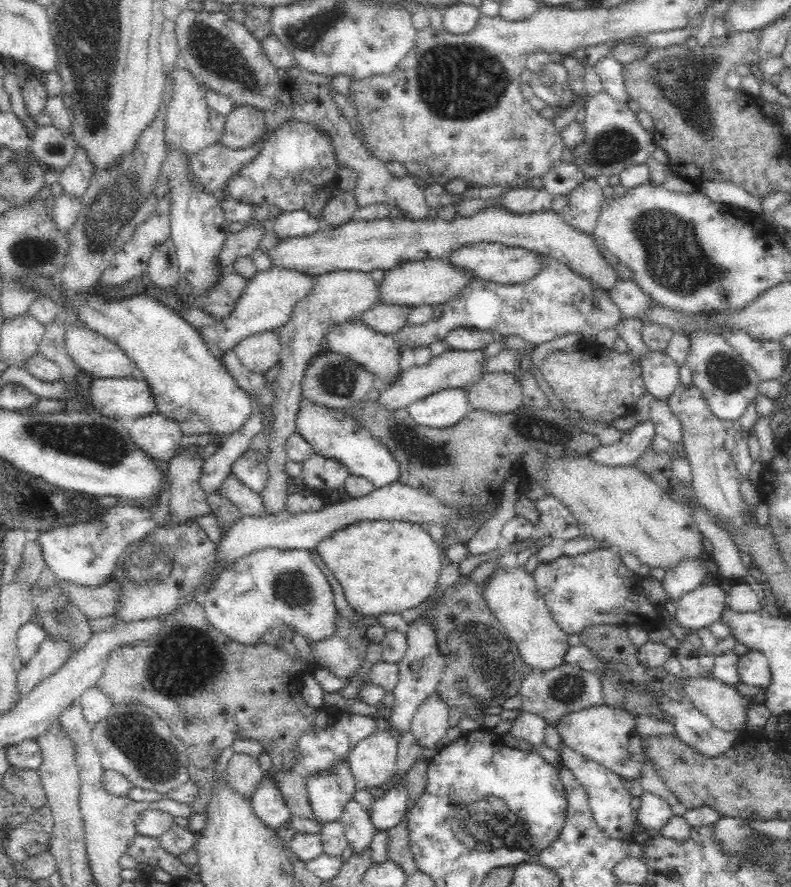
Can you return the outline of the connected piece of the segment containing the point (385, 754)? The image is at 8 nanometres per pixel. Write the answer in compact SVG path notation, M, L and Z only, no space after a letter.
M378 730L348 752L347 763L359 788L377 787L388 781L396 766L397 748L392 732Z

